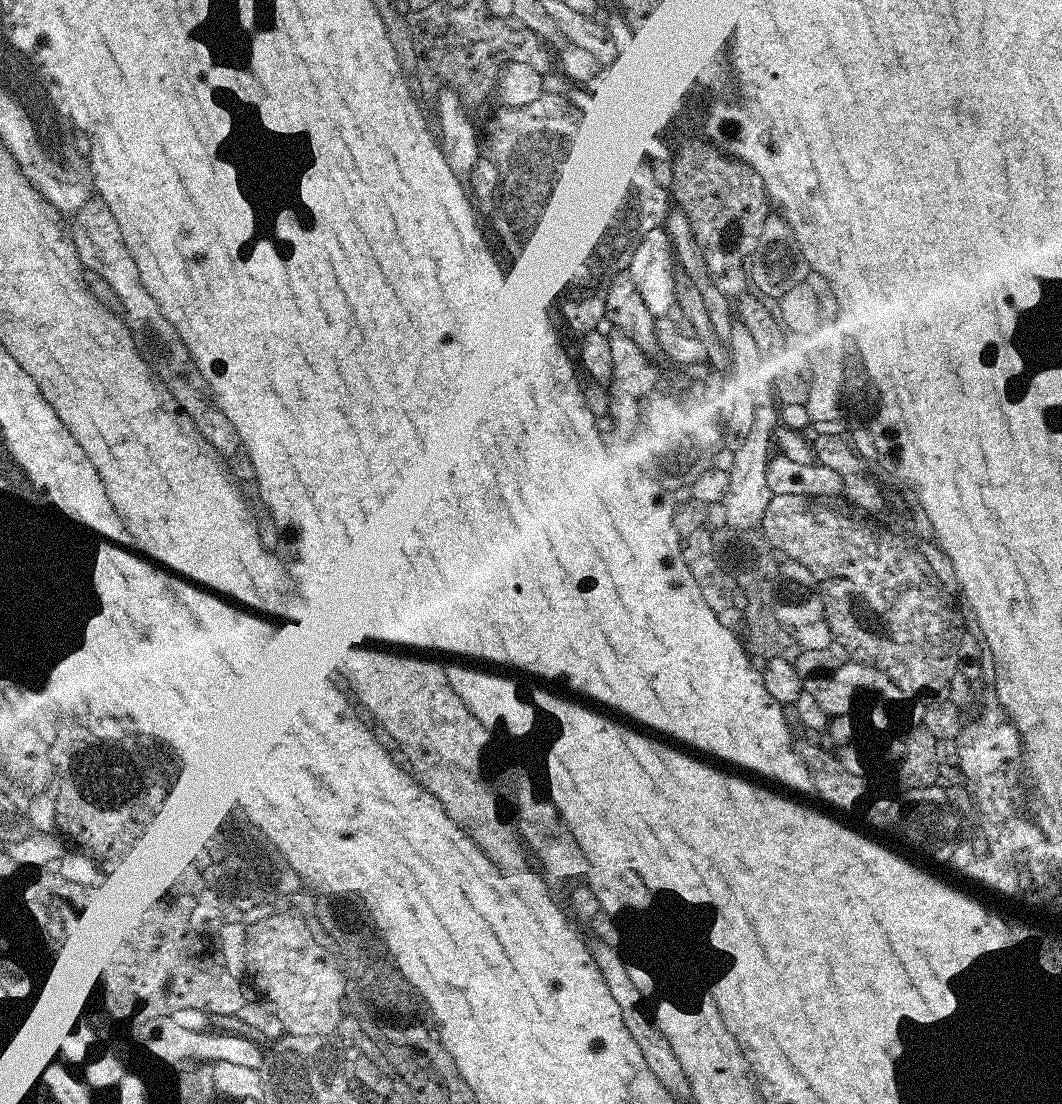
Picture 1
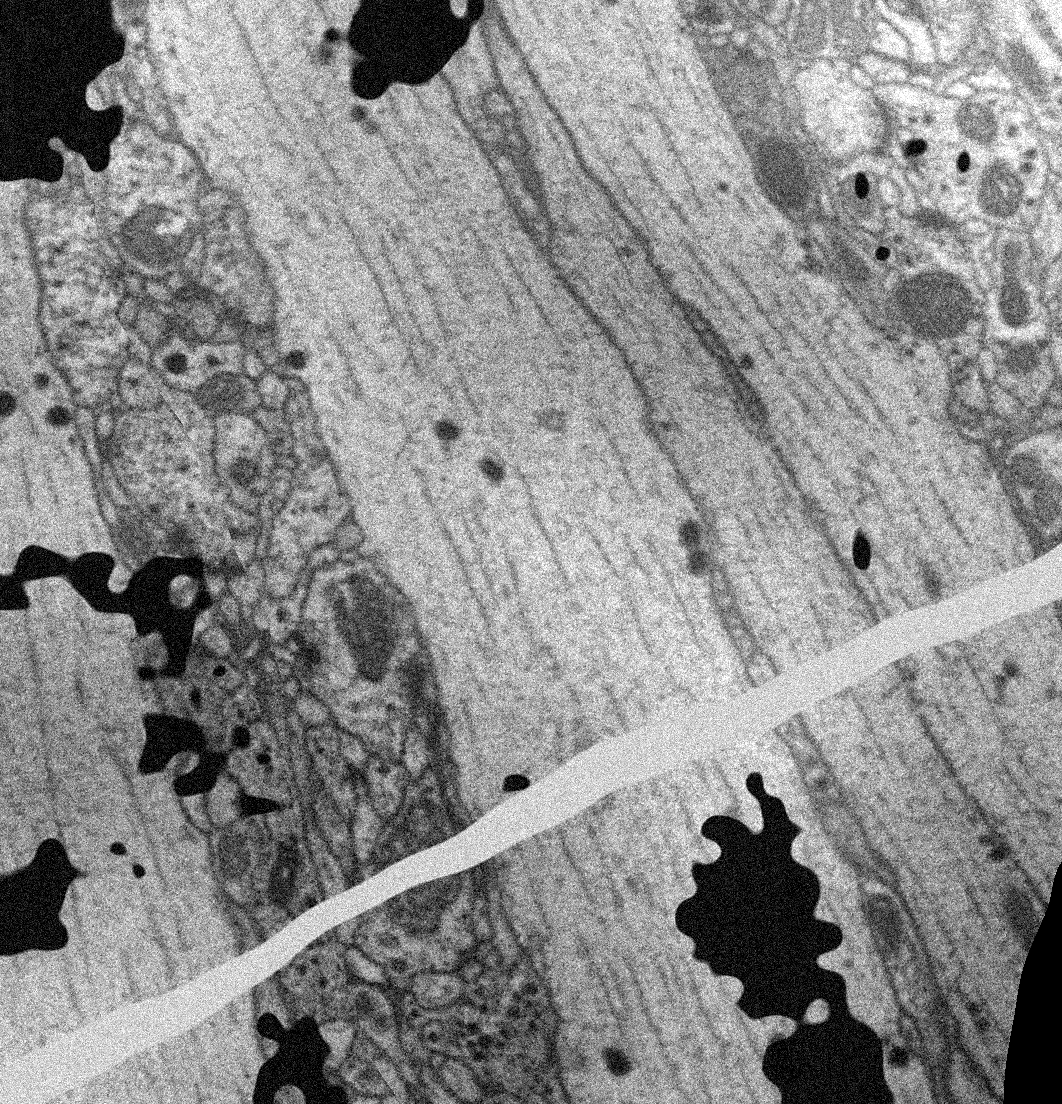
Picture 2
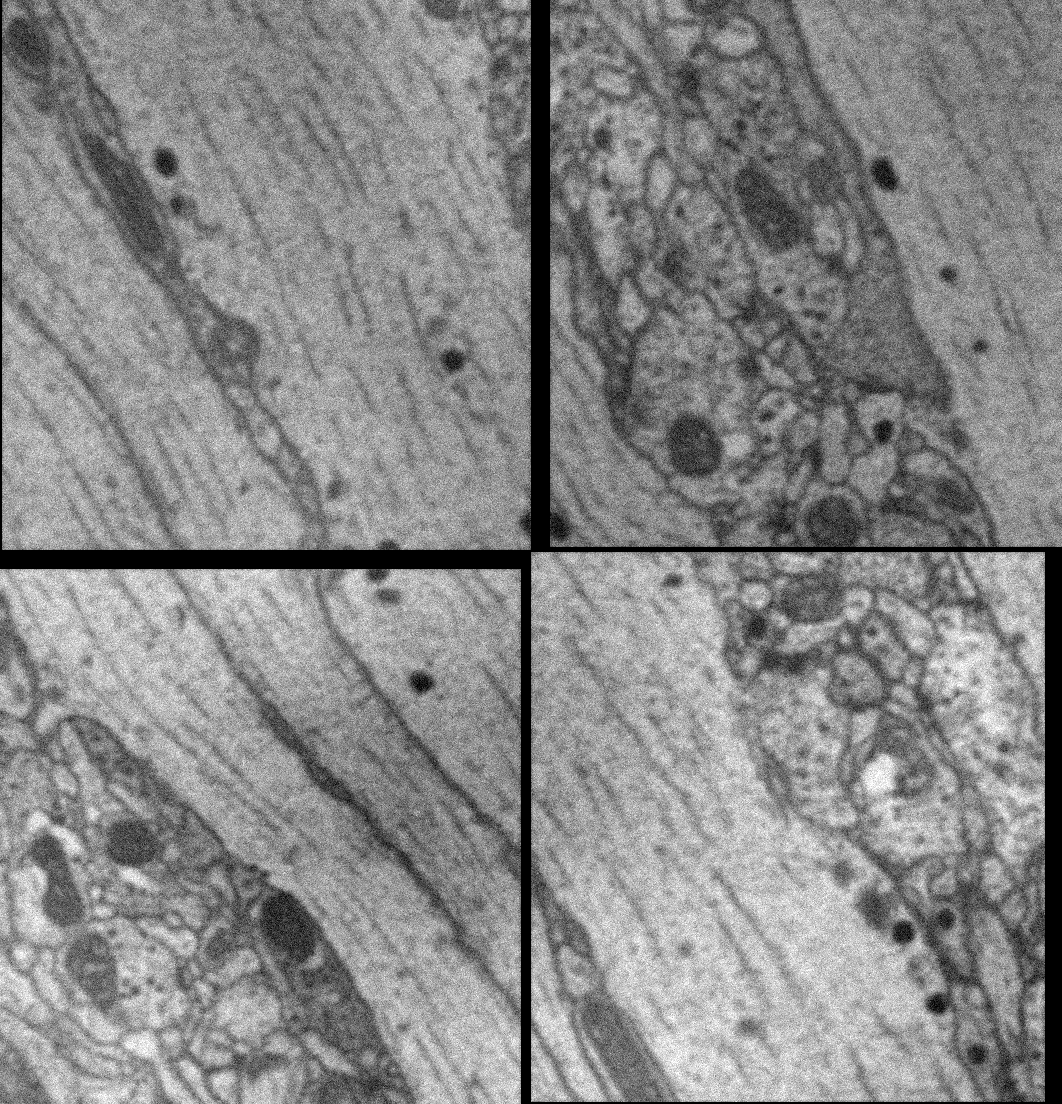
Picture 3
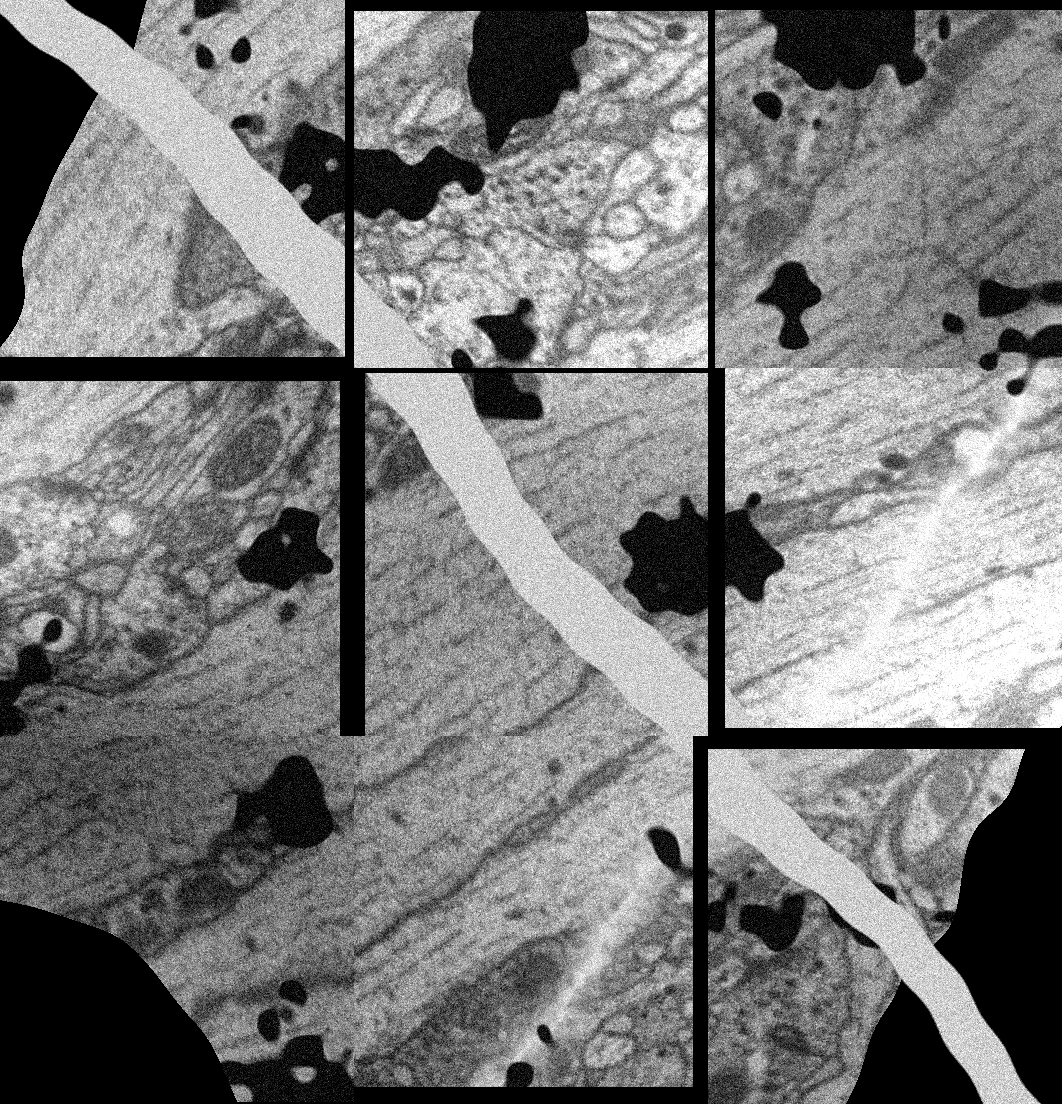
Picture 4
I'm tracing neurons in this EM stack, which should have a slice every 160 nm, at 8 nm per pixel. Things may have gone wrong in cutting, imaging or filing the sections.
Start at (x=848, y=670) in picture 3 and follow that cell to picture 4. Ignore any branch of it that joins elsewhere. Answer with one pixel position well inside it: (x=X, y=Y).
(x=106, y=579)

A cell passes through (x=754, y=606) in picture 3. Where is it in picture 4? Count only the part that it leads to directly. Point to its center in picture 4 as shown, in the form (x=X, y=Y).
(x=250, y=534)

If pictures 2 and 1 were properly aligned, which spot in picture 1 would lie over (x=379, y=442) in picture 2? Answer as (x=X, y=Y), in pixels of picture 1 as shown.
(x=665, y=622)

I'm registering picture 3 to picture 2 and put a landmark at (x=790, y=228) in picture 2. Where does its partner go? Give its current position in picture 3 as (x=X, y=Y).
(x=276, y=889)

